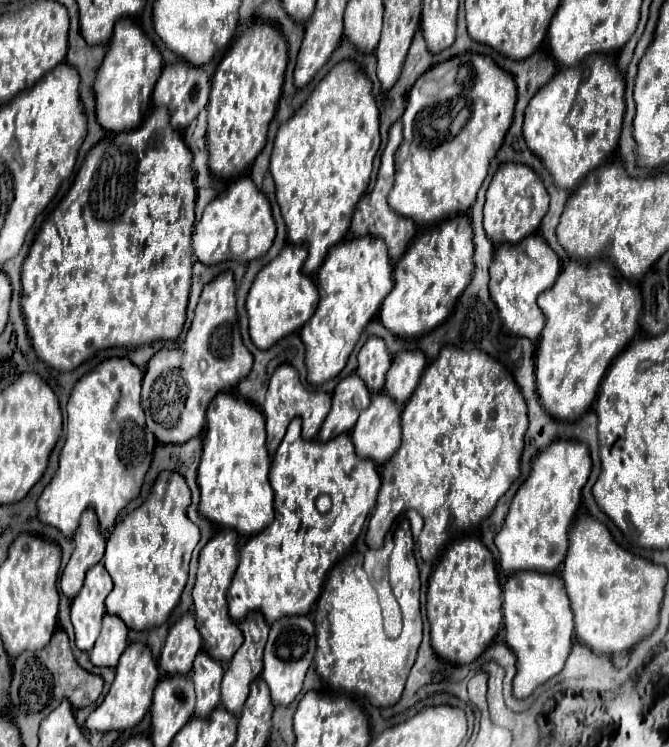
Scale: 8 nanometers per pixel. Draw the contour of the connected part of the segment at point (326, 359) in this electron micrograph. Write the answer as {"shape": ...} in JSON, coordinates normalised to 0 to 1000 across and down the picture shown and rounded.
{"shape":[[[541,316],[502,327],[490,335],[475,361],[478,407],[448,452],[457,463],[457,495],[463,514],[484,514],[502,506],[538,455],[544,436],[568,415],[574,396],[586,388],[586,356],[574,321],[565,316]]]}

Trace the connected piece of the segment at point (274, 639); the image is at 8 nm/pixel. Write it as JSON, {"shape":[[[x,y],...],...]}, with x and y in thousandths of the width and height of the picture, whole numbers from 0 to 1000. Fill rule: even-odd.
{"shape":[[[433,825],[433,827],[419,827],[407,835],[404,851],[398,859],[395,870],[395,897],[392,908],[401,916],[407,926],[407,940],[419,945],[430,945],[451,924],[457,897],[466,889],[472,870],[472,857],[469,857],[469,833],[460,825]]]}

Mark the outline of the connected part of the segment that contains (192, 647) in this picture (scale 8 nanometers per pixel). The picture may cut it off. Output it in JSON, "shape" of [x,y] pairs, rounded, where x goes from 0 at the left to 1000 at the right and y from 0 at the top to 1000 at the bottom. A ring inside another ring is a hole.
{"shape":[[[275,822],[254,843],[239,876],[239,892],[251,902],[281,902],[299,873],[299,849],[287,822]]]}

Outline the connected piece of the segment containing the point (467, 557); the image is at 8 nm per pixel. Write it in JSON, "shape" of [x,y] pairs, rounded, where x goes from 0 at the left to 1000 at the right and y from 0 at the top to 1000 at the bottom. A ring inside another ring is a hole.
{"shape":[[[694,720],[679,726],[658,747],[655,758],[643,771],[640,784],[640,833],[646,838],[646,867],[655,881],[673,889],[703,889],[712,884],[738,857],[750,838],[750,787],[744,782],[741,755],[732,736],[720,728],[717,720]]]}

